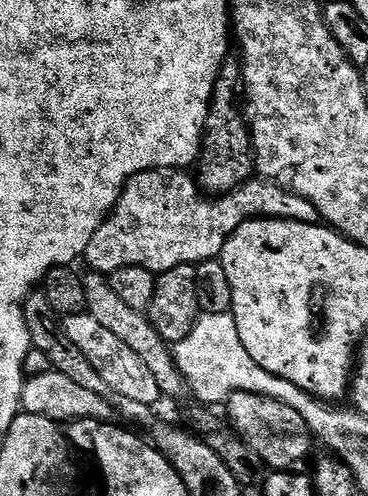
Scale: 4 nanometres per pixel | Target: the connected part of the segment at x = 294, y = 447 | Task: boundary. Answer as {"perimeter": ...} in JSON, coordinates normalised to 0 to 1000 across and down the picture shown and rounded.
{"perimeter":[[[633,790],[609,817],[609,831],[625,861],[666,895],[696,907],[696,915],[707,915],[726,946],[750,952],[834,950],[845,933],[842,909],[859,903],[859,889],[842,877],[826,843],[815,843],[815,835],[793,827],[793,819],[772,819],[772,810],[750,810],[750,802],[728,802],[693,790]]]}

